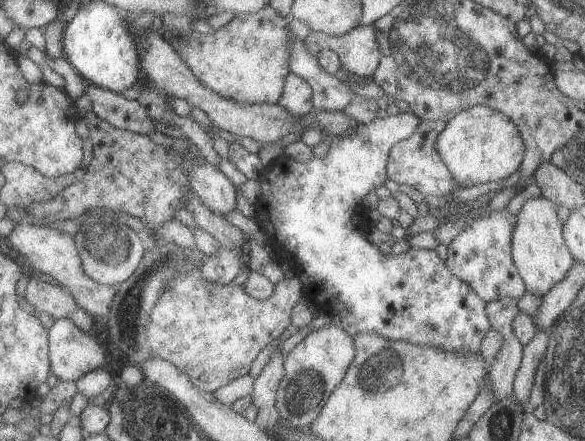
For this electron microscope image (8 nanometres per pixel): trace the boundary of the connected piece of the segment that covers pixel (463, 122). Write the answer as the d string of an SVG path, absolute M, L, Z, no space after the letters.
M475 105L457 113L438 136L438 153L446 161L459 188L476 192L482 184L511 176L525 156L525 145L517 125L502 112L487 105Z

